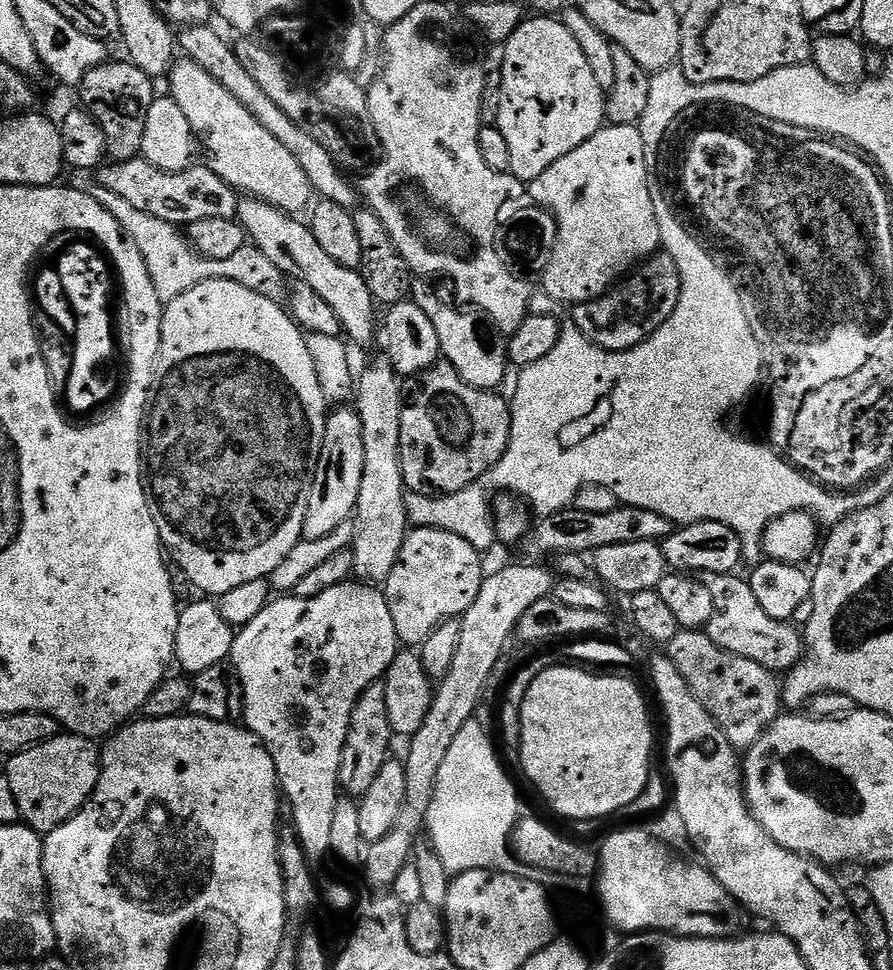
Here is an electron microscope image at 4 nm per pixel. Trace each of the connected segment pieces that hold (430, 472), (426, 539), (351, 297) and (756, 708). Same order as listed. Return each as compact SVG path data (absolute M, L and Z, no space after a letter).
M438 362L433 368L422 370L403 381L402 394L402 442L400 465L404 486L408 492L447 494L483 481L484 475L506 454L510 442L512 409L496 390L475 388L465 382L447 362Z
M413 527L409 531L398 554L398 562L394 562L394 570L390 570L382 588L390 606L390 618L394 618L396 639L401 645L423 644L439 624L463 616L466 610L470 610L470 606L474 606L474 598L478 598L478 590L482 590L486 575L486 569L480 560L483 560L481 552L470 546L466 538L458 538L458 534L450 534L441 528Z
M251 198L241 199L238 219L247 239L255 248L262 250L262 254L266 254L266 258L270 258L270 262L274 262L274 266L278 266L285 277L310 286L310 290L322 294L322 298L330 302L334 314L338 314L340 319L343 335L353 345L372 344L375 340L377 343L378 305L373 300L364 277L355 268L338 266L338 262L334 262L334 258L330 258L330 254L318 246L318 238L314 238L311 227L305 221L303 224L295 215Z
M681 629L666 646L666 654L678 666L692 693L718 722L737 751L745 752L752 748L761 734L781 715L782 684L779 677L758 662L718 647L705 631Z

